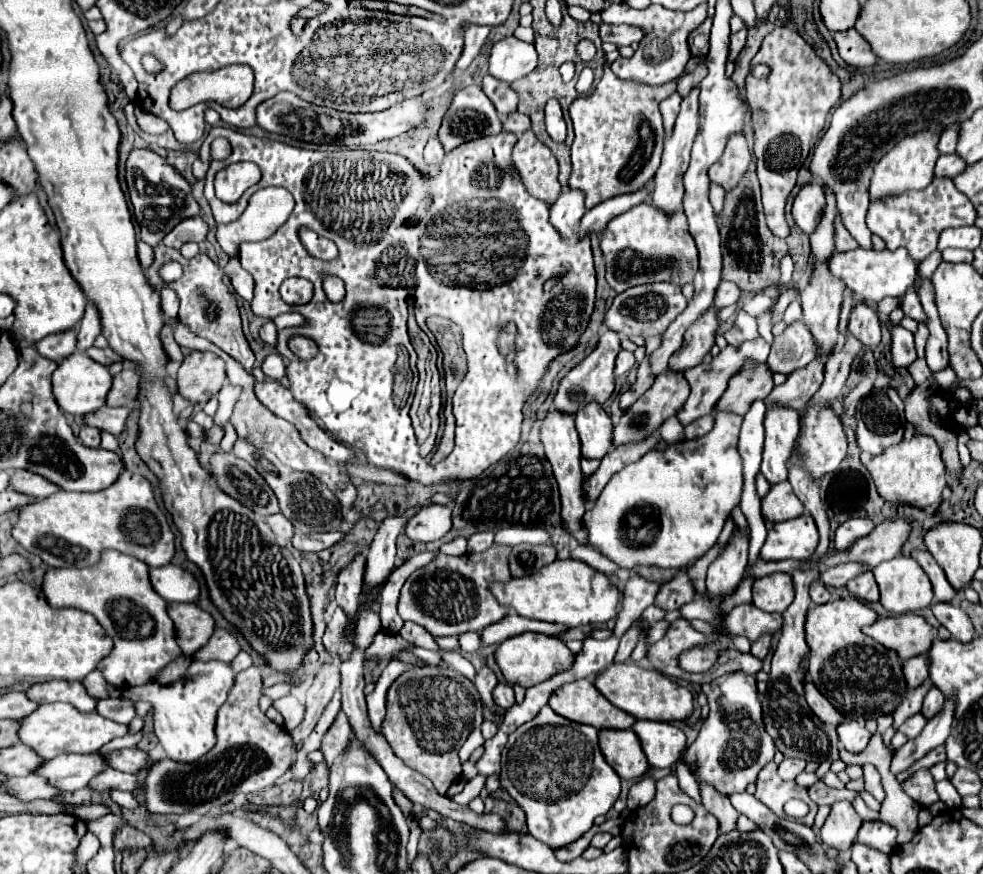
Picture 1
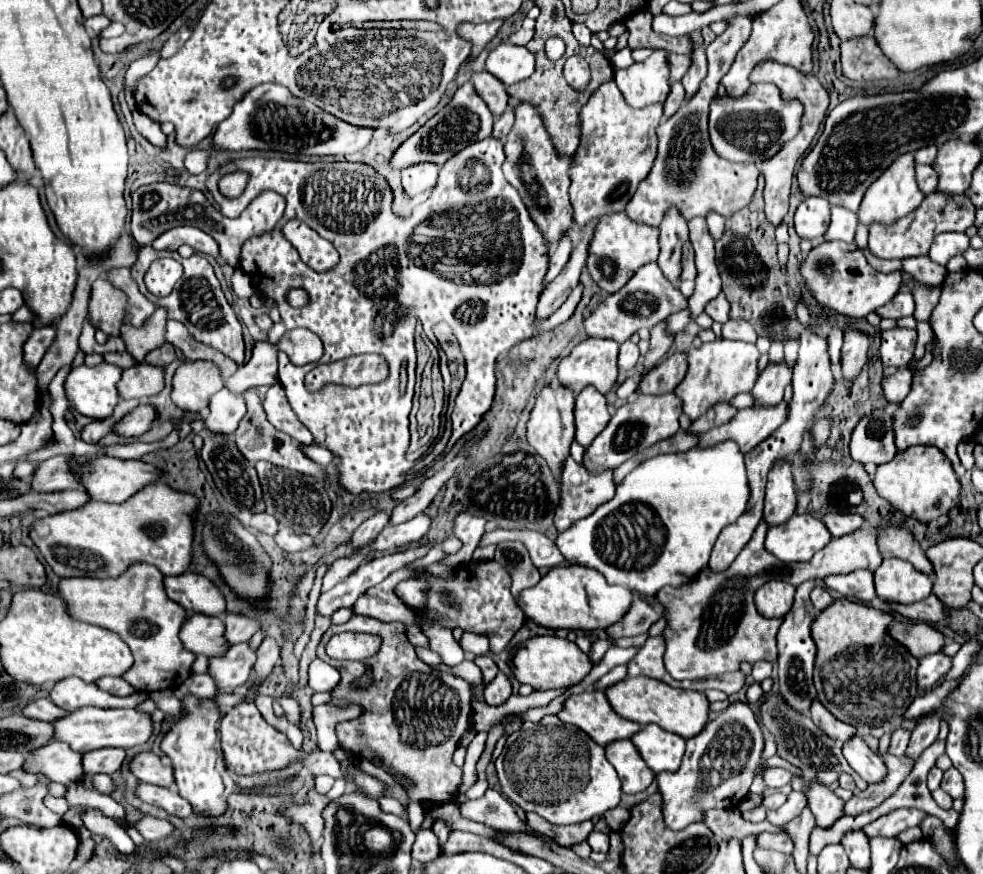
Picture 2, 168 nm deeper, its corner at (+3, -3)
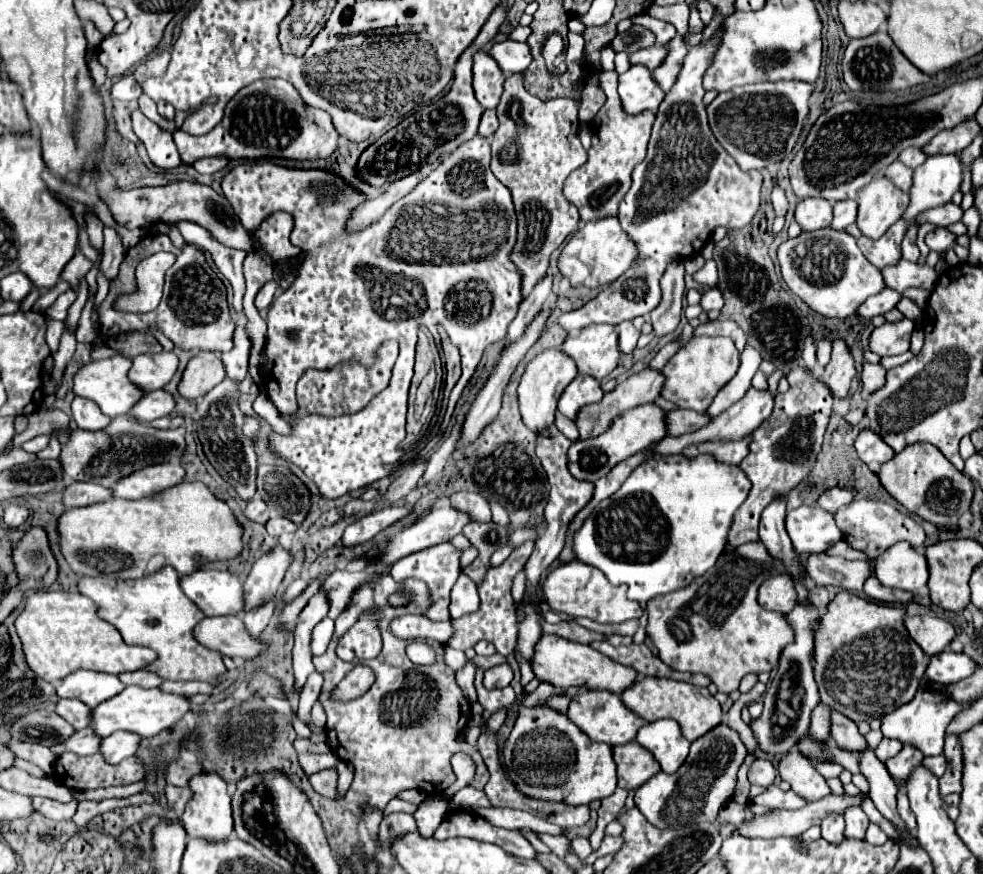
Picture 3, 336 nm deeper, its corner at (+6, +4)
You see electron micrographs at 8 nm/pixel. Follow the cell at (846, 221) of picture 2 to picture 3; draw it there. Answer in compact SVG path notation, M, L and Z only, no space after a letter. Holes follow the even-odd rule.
M841 200L841 202L835 204L833 214L835 214L835 218L833 218L831 228L843 230L845 226L855 222L855 218L857 218L857 202L855 200Z

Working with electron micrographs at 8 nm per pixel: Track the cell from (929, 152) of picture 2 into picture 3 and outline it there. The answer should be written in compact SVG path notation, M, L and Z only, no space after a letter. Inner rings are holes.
M909 148L909 150L903 150L901 154L899 154L899 162L901 164L905 164L907 168L911 168L911 170L915 170L917 166L921 166L923 162L925 162L925 154L921 154L921 150L919 148Z

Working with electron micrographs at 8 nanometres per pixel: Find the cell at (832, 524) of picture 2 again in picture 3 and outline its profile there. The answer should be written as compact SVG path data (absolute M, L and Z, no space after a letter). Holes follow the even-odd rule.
M829 488L825 490L819 498L817 498L817 506L821 506L823 510L835 514L841 506L845 506L845 502L851 502L853 494L849 490L843 488Z

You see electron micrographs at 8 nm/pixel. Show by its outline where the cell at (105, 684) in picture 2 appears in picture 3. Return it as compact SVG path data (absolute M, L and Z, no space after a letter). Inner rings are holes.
M149 670L125 672L125 674L119 674L119 678L125 684L137 684L137 686L143 686L143 688L157 688L157 686L163 684L163 678L159 678L157 674L153 674Z

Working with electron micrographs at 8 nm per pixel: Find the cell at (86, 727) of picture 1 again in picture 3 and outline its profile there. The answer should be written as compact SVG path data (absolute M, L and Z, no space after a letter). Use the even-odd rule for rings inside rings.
M127 686L121 694L113 696L109 702L103 702L93 710L93 722L91 726L97 730L99 736L111 736L117 730L129 730L135 734L141 734L143 738L155 736L161 730L171 728L177 724L187 712L191 710L189 696L181 694L169 694L161 688L141 688L141 686Z

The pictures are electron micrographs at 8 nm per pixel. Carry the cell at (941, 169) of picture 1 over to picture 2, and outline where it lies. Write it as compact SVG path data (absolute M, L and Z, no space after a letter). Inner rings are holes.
M916 165L916 181L920 185L920 191L928 195L938 187L938 173L932 165Z

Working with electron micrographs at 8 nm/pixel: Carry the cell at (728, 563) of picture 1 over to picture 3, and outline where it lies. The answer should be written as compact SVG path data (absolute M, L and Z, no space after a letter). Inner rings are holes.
M805 368L793 370L787 380L789 390L775 396L773 414L757 430L753 430L749 454L739 464L751 480L753 488L741 510L737 510L737 518L733 520L733 532L729 532L729 542L733 546L759 542L757 528L761 512L775 498L787 496L801 480L805 480L817 462L817 454L821 452L823 434L831 416L833 396L829 390L825 390L825 386L821 386L821 382L817 382L817 376Z

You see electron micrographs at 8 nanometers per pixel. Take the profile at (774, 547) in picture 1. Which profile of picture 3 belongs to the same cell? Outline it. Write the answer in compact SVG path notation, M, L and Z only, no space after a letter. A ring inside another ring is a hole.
M799 506L791 510L787 514L787 532L799 554L825 552L829 546L843 540L833 514L819 506Z

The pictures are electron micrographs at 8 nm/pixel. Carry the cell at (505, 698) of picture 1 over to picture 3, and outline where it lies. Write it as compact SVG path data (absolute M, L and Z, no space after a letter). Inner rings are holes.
M501 664L501 666L493 666L485 672L485 688L505 688L509 686L509 682L513 680L513 670L509 664Z

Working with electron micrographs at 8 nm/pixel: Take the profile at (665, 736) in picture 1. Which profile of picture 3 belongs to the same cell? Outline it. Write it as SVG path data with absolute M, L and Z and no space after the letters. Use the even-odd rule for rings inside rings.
M655 720L643 726L637 734L637 742L655 756L661 770L667 774L675 774L679 770L691 746L675 720Z

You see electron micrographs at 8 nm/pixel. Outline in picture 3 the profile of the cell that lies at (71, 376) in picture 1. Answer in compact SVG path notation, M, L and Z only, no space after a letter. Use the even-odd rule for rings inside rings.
M113 356L99 362L89 362L75 374L75 394L97 402L101 412L109 418L127 414L145 396L145 392L127 378L129 368L131 368L131 360L125 356Z

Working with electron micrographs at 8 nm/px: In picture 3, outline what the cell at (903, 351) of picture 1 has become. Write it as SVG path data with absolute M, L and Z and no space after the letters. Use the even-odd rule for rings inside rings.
M911 320L899 322L885 322L883 326L875 328L869 336L869 350L879 356L893 356L903 354L909 350L909 338L915 324Z

